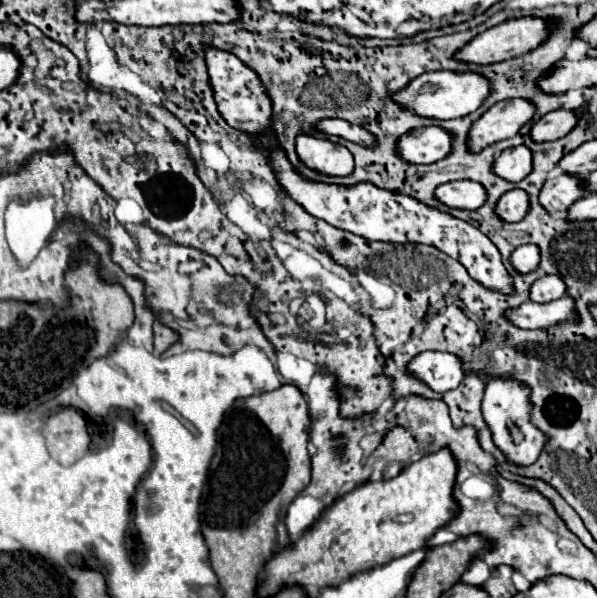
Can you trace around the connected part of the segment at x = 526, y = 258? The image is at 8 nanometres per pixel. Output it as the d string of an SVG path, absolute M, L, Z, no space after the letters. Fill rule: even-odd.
M520 245L512 251L510 255L510 263L518 273L530 273L538 267L540 263L540 255L538 255L538 247L536 245Z

